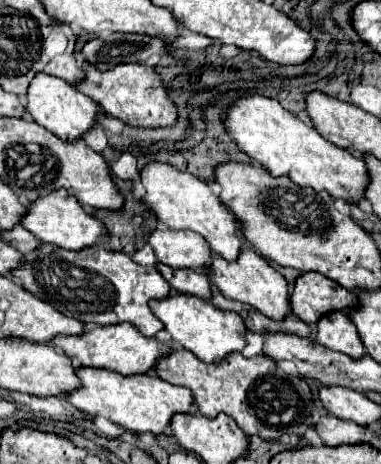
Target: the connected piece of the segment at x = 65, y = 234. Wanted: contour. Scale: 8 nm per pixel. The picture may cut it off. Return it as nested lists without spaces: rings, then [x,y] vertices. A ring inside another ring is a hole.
[[[64,188],[52,190],[44,196],[40,196],[38,200],[30,202],[26,206],[26,216],[22,218],[22,226],[26,230],[30,230],[36,238],[40,238],[42,242],[50,242],[68,250],[80,250],[84,246],[92,246],[98,244],[98,236],[104,236],[106,230],[102,226],[100,220],[96,220],[92,214],[88,214],[82,204],[68,196],[68,192],[64,192]]]

